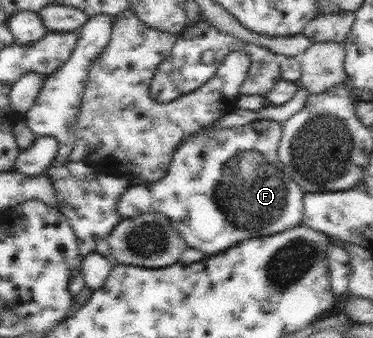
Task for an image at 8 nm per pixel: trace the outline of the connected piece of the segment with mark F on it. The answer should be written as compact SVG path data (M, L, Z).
M257 119L240 127L215 127L192 134L177 147L161 180L129 185L117 200L117 214L121 218L131 218L141 213L161 212L185 239L187 247L201 251L205 257L221 253L249 238L267 237L293 229L303 221L305 192L279 160L281 137L282 123L271 119Z

